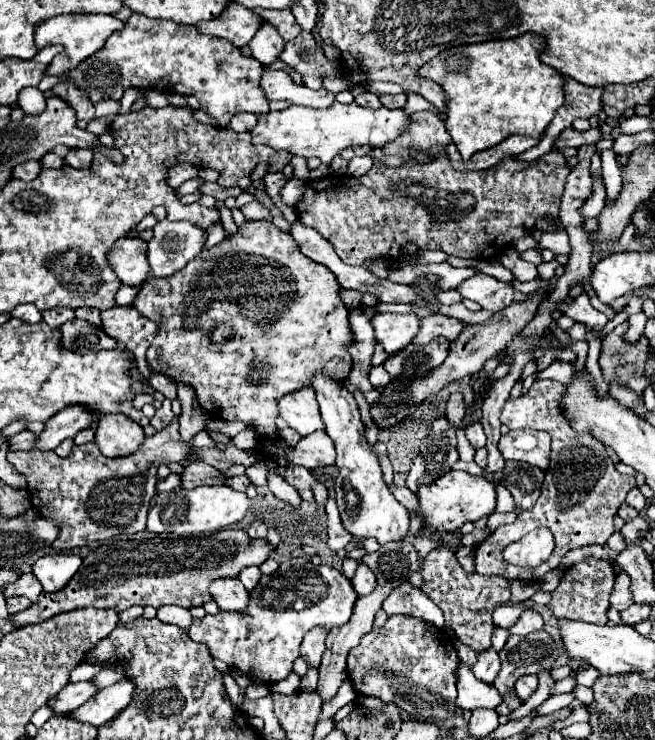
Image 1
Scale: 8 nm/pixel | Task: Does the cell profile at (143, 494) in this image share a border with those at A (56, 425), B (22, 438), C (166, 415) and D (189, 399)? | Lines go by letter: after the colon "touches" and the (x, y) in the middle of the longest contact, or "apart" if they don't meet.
A: touches (43, 449)
B: touches (20, 450)
C: touches (168, 424)
D: touches (179, 433)

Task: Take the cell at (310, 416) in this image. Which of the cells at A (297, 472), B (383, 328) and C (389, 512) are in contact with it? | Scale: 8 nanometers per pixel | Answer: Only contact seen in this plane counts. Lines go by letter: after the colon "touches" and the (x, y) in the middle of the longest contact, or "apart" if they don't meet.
A: apart
B: apart
C: touches (318, 406)

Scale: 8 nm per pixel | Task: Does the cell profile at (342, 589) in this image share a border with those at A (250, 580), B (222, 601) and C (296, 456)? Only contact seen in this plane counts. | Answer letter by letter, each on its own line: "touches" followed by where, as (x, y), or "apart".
A: touches (256, 584)
B: touches (239, 611)
C: apart

